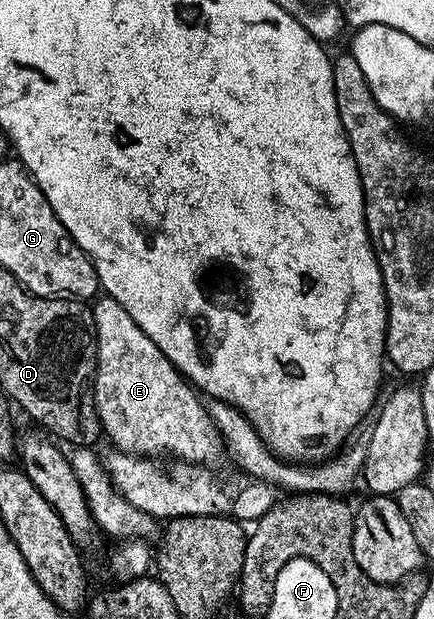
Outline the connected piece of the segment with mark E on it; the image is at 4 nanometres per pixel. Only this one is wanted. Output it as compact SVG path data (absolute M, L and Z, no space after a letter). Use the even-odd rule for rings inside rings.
M106 296L94 299L91 315L95 321L95 407L102 433L111 441L110 445L124 454L160 456L167 453L172 454L172 459L196 464L212 464L224 457L222 433L211 419L211 411L204 399L163 355L161 348L157 348L141 328L137 328L133 316L129 316L117 300Z

